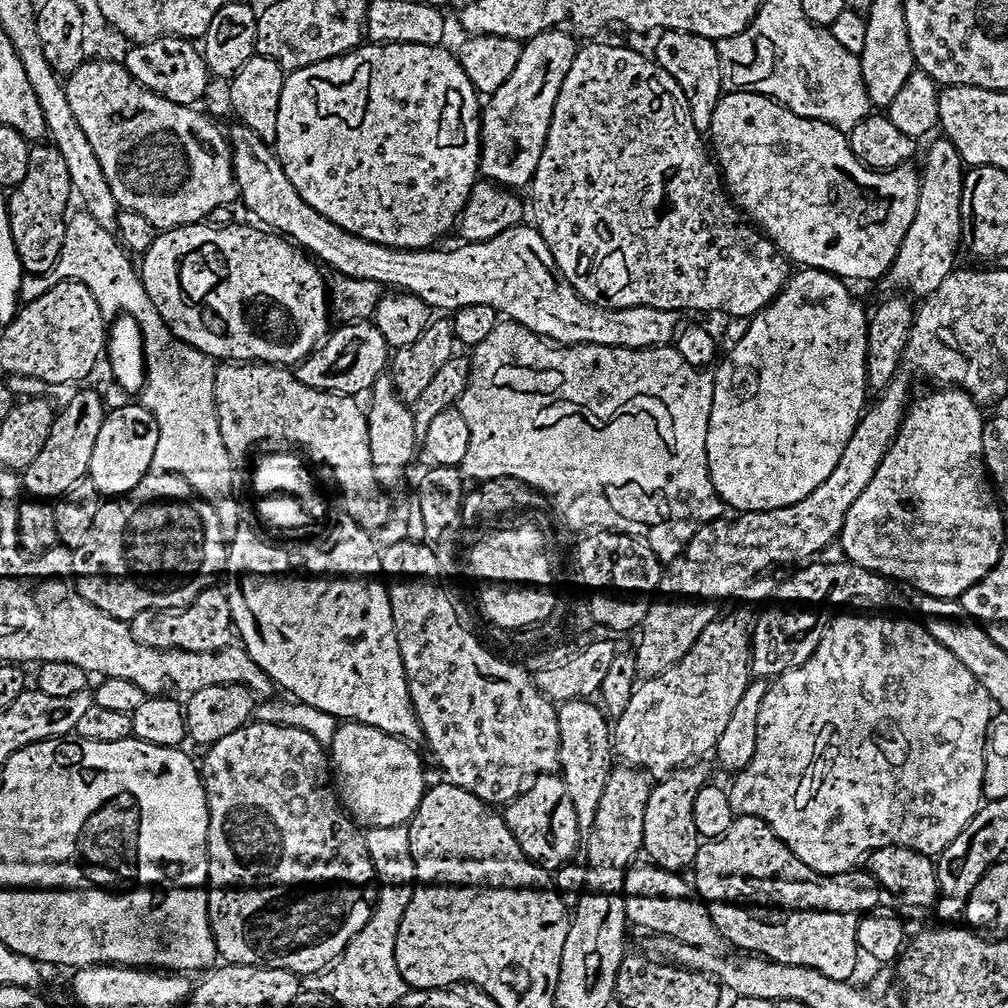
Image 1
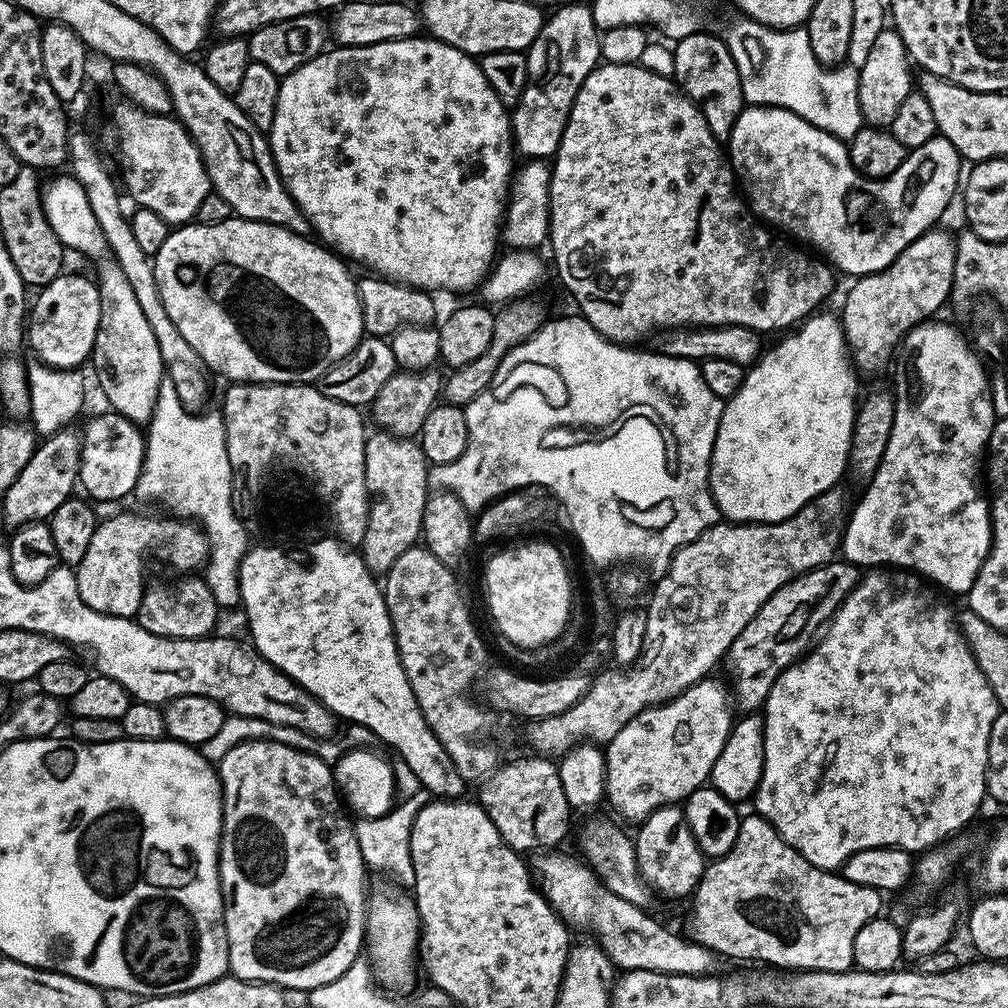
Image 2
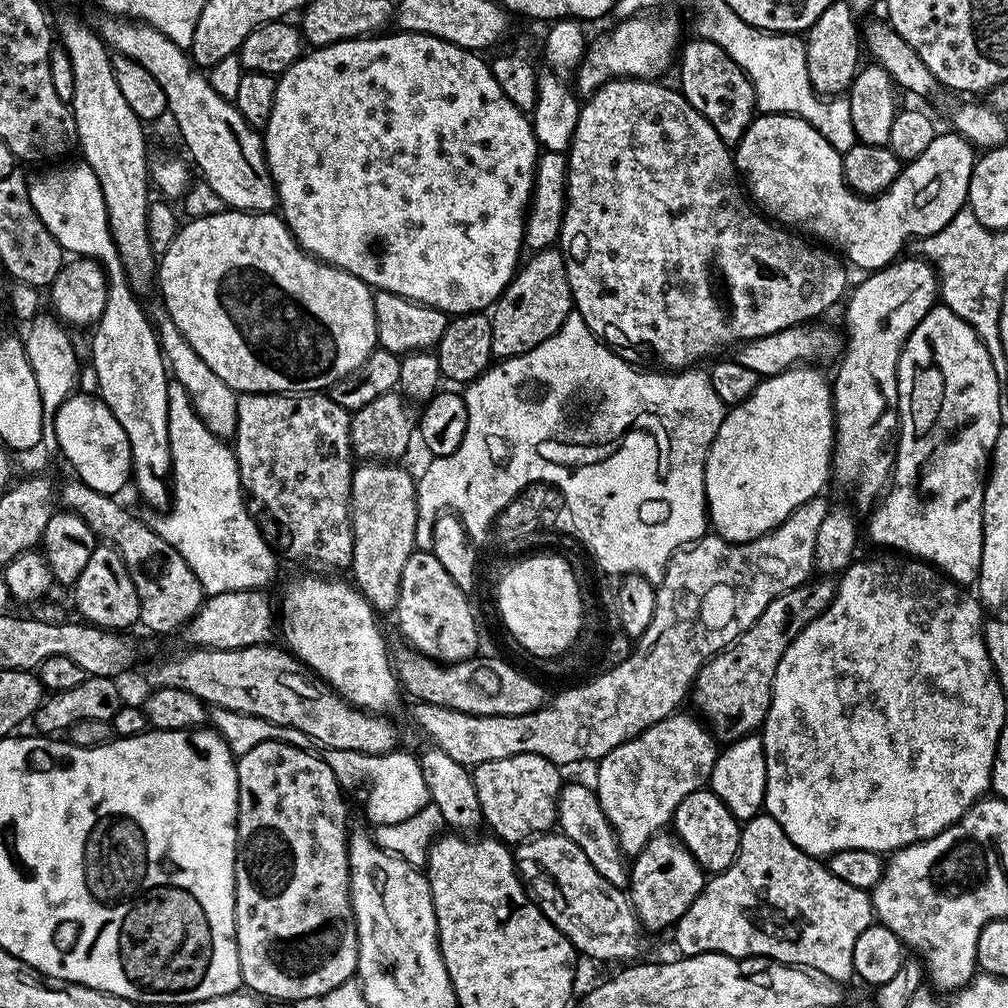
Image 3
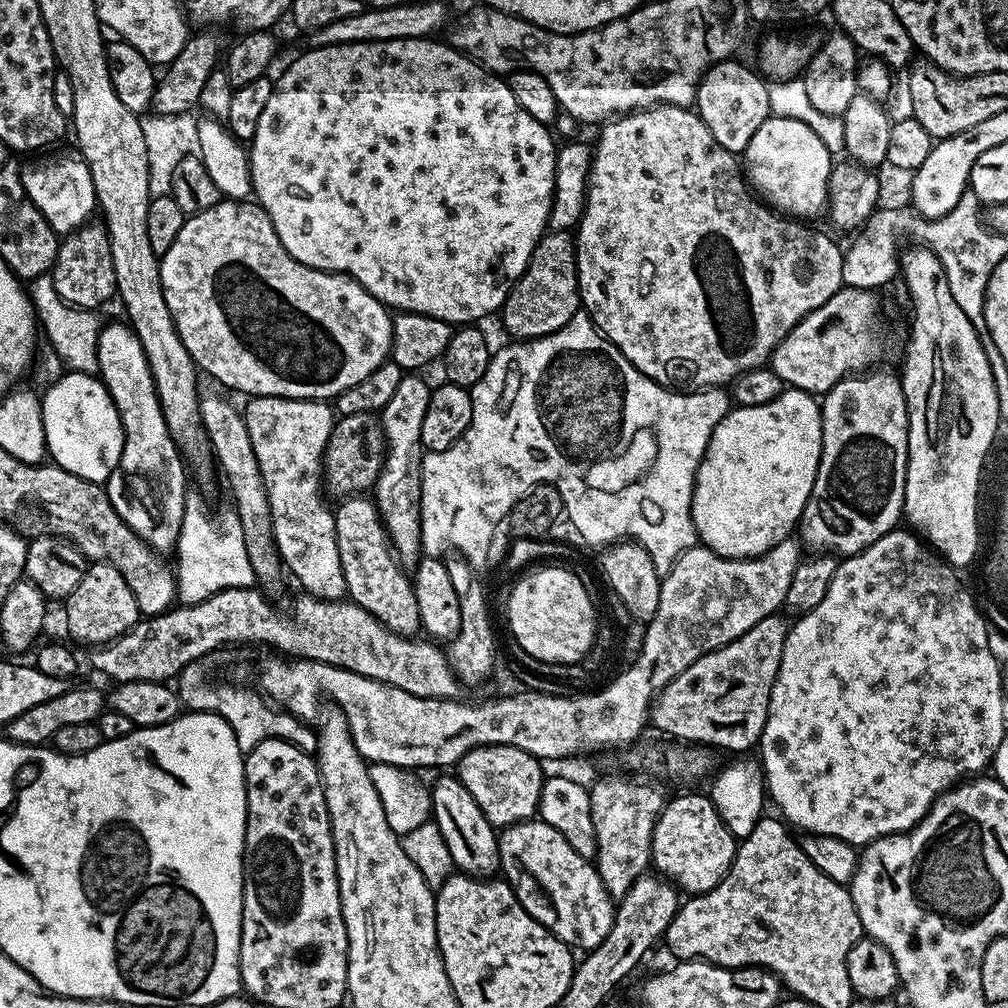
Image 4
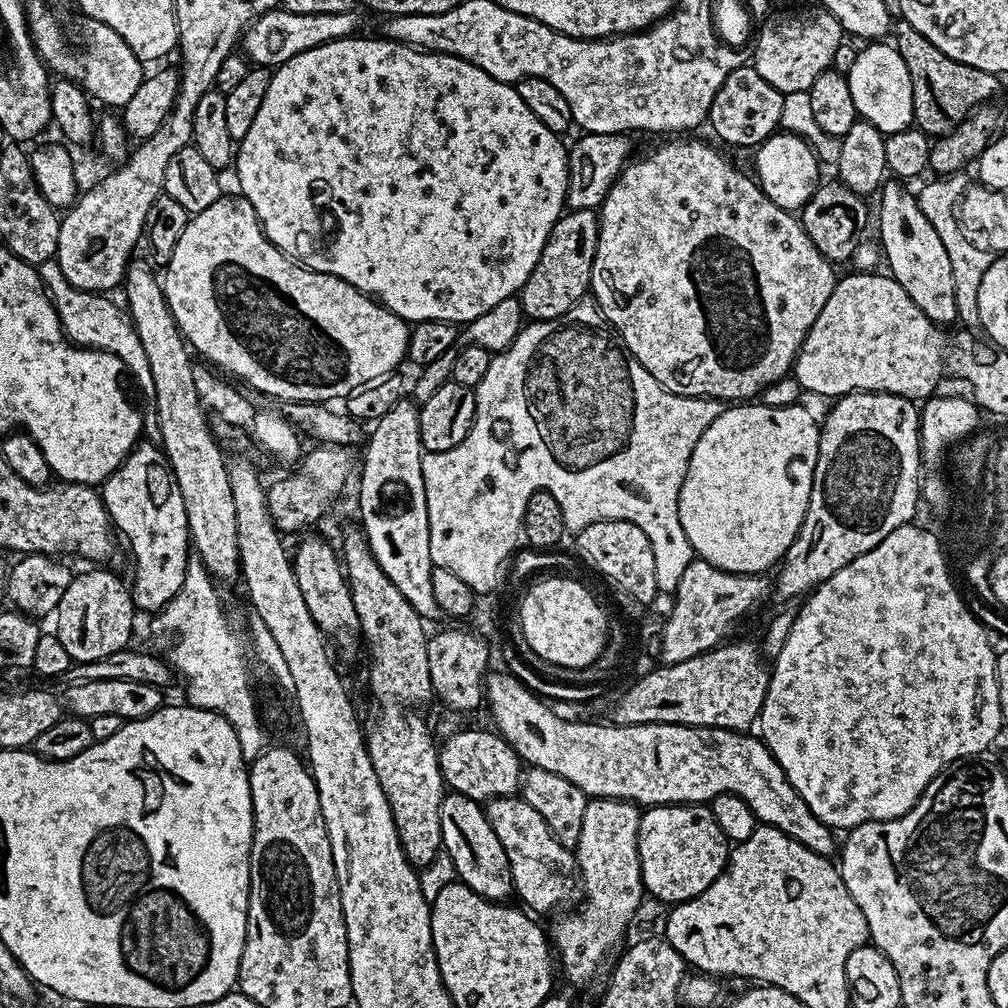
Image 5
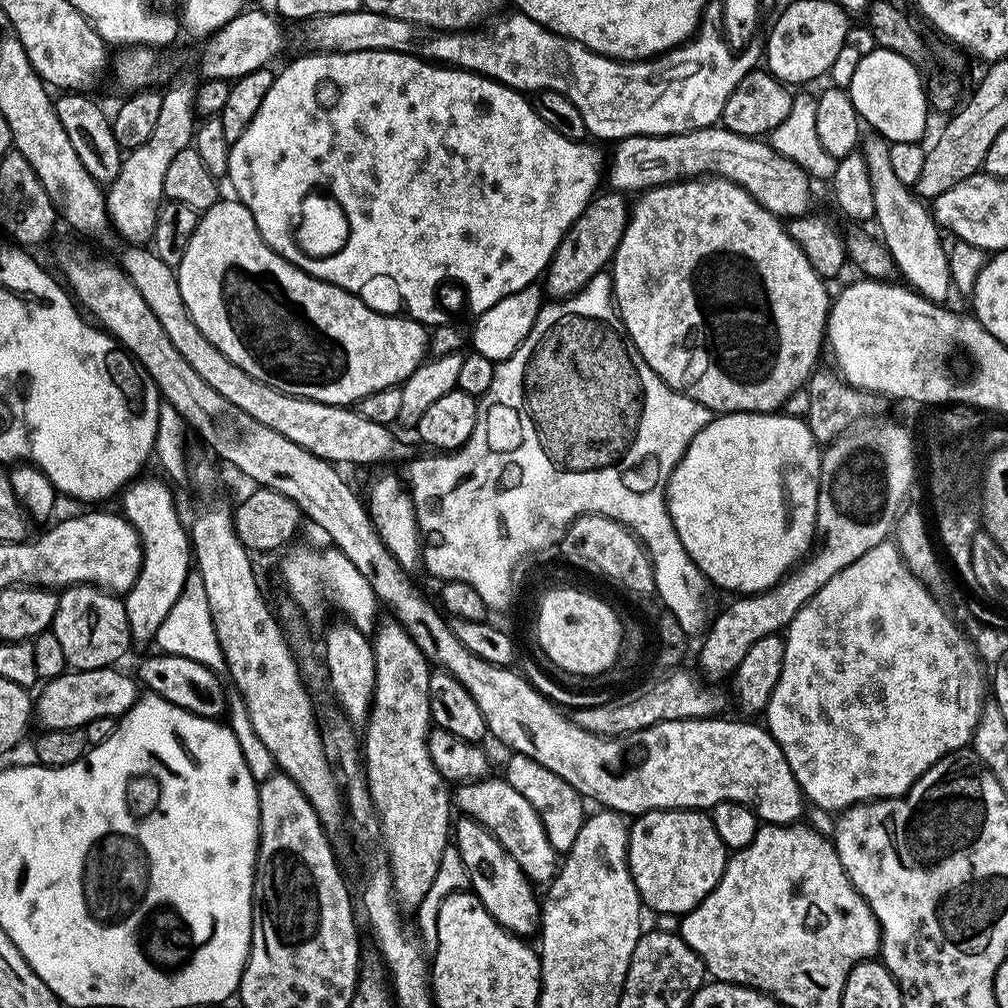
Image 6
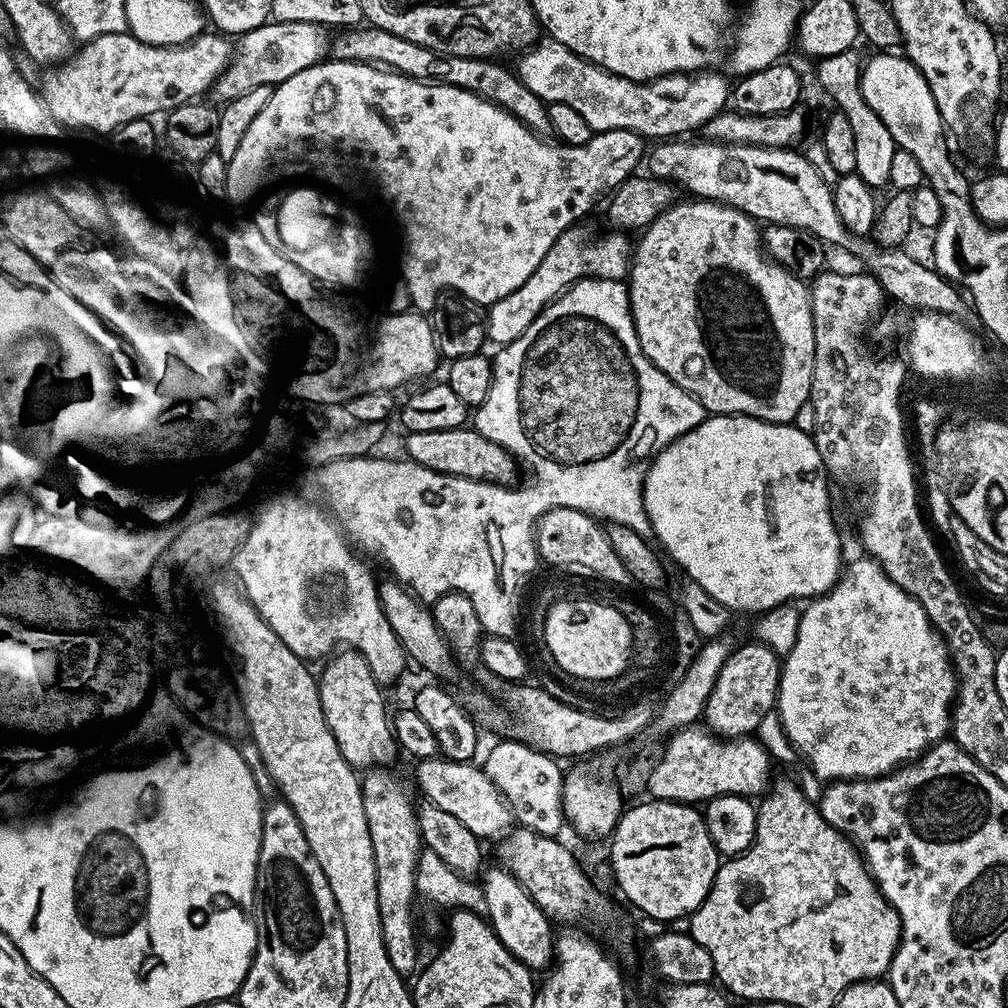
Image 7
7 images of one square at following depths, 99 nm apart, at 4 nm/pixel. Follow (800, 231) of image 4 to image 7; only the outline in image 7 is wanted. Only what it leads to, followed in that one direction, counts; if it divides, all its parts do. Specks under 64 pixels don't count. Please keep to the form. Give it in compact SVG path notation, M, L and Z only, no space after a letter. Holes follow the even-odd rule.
M681 199L654 218L652 224L639 233L640 241L635 241L626 283L628 303L632 305L632 321L636 324L636 339L640 341L646 358L650 358L650 362L666 373L678 387L698 398L698 402L709 413L721 416L753 416L755 420L765 420L771 424L792 424L800 415L802 404L808 402L812 395L814 322L809 285L769 257L762 247L761 229L751 216L718 200L684 199L688 200Z

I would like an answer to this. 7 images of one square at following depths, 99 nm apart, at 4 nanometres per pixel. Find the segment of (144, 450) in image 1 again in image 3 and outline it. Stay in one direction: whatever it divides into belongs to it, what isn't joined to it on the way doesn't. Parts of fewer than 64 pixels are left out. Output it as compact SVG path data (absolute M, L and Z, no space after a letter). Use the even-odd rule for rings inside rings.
M73 394L62 402L54 417L59 455L64 455L72 463L76 471L73 473L83 484L111 497L129 487L132 475L130 442L126 438L126 430L118 426L118 418L114 418L99 395Z

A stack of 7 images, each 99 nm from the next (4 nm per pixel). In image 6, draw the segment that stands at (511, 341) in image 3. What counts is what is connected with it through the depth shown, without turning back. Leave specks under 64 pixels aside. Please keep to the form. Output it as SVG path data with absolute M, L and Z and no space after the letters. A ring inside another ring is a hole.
M615 190L597 193L591 203L584 208L582 214L571 224L571 228L563 236L563 240L553 252L552 260L544 272L542 286L547 297L551 299L567 299L588 284L590 278L603 271L616 252L618 242L628 224L630 211L627 197Z

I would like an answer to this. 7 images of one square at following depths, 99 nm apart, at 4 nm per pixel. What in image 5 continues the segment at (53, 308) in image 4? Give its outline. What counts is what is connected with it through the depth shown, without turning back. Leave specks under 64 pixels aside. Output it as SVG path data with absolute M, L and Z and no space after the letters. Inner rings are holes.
M53 258L38 265L40 281L44 290L52 297L52 304L64 327L64 335L77 348L96 348L100 352L109 352L124 363L125 369L140 376L140 384L148 394L154 393L154 374L150 374L150 358L146 358L146 349L142 347L142 338L138 338L135 326L125 309L120 308L108 294L78 290L66 282L66 274L62 274L62 266Z

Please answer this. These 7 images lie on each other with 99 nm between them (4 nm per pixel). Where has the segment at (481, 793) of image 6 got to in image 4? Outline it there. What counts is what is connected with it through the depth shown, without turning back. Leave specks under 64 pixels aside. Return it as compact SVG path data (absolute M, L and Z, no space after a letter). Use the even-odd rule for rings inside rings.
M539 818L509 824L499 833L498 839L501 857L506 858L503 879L507 880L524 909L573 949L597 948L602 938L610 934L616 909L614 897L606 890L595 863L582 858L554 826Z

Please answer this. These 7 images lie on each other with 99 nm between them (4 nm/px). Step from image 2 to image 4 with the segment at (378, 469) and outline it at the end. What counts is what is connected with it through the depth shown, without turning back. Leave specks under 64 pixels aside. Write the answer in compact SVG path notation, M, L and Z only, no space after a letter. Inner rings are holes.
M353 494L339 501L335 505L336 537L338 538L338 558L342 558L342 578L346 578L347 599L352 603L362 606L374 618L378 618L387 628L394 630L399 636L415 637L421 631L418 604L414 598L412 581L409 573L405 571L396 554L392 550L392 543L388 541L388 531L380 520L380 511L375 503L368 500L364 494Z

